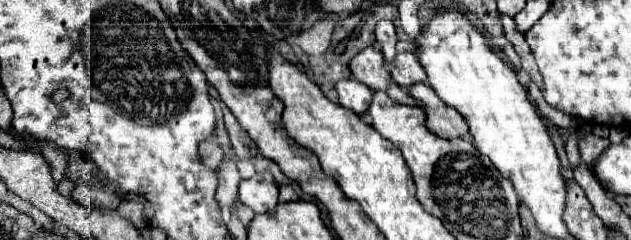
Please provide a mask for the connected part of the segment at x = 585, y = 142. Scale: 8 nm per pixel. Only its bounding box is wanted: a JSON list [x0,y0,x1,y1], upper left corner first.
[580,134,610,166]

